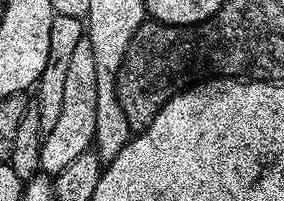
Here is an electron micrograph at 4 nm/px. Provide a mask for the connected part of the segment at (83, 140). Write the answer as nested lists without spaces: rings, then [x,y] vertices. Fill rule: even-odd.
[[[85,37],[78,41],[70,56],[70,66],[66,68],[66,82],[62,92],[62,113],[54,129],[40,141],[40,170],[45,175],[55,177],[75,161],[81,153],[86,153],[93,146],[95,137],[94,125],[97,113],[97,74],[93,62],[93,49],[90,41]]]

